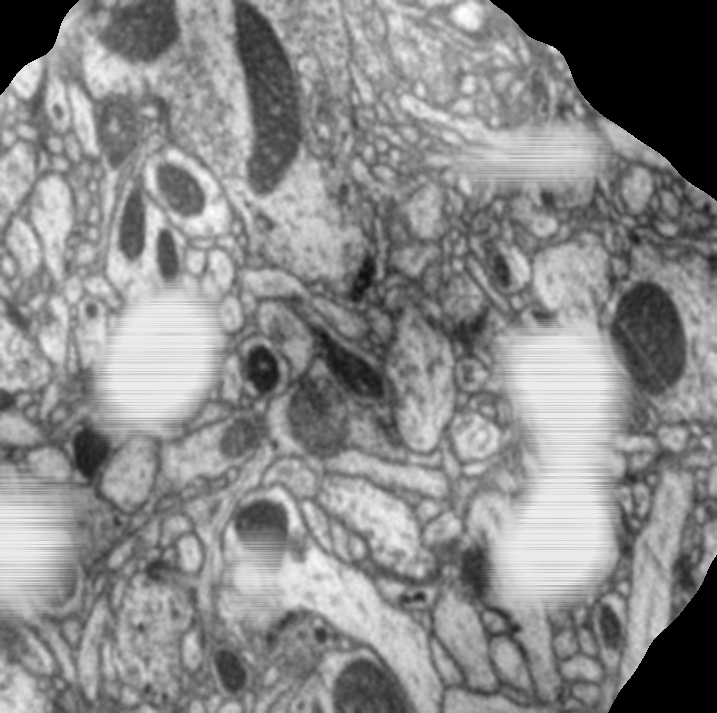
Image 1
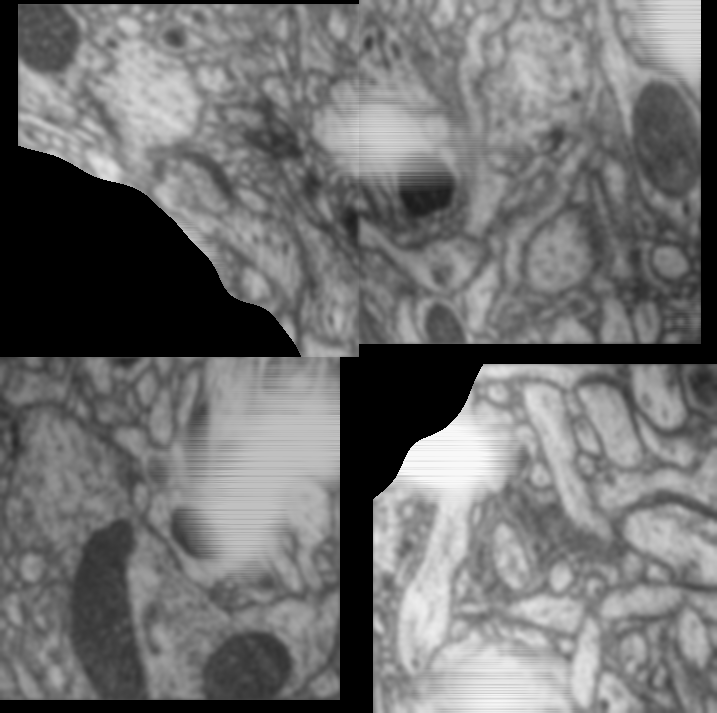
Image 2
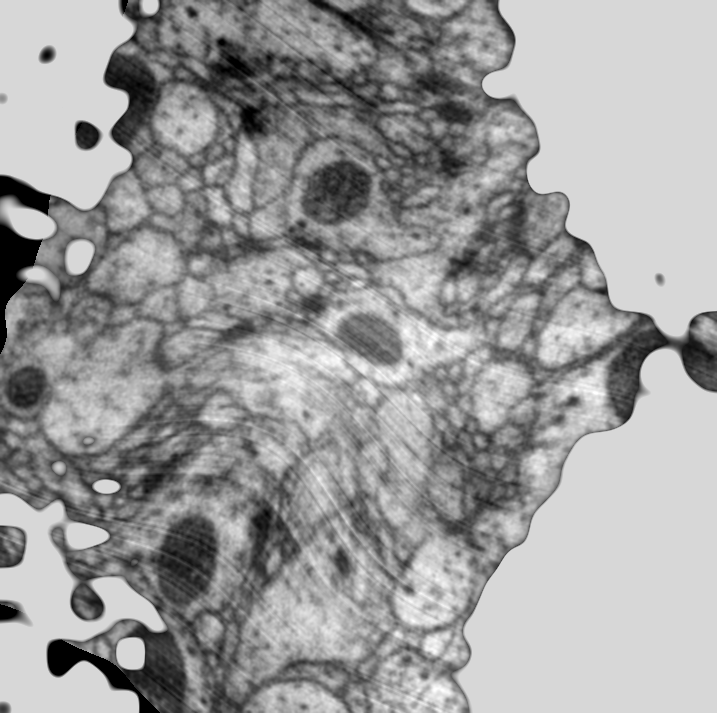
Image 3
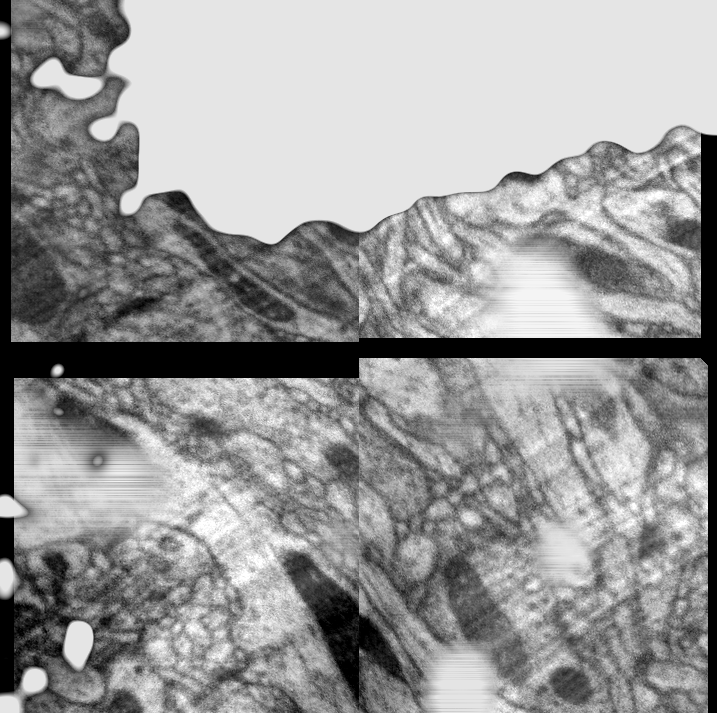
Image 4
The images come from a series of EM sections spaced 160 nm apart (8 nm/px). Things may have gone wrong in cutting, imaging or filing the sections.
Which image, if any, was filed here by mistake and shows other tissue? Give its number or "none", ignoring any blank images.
3

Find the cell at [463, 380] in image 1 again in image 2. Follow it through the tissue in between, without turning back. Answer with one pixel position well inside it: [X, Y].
[616, 703]

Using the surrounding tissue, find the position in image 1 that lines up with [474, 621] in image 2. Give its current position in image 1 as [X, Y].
[621, 476]

